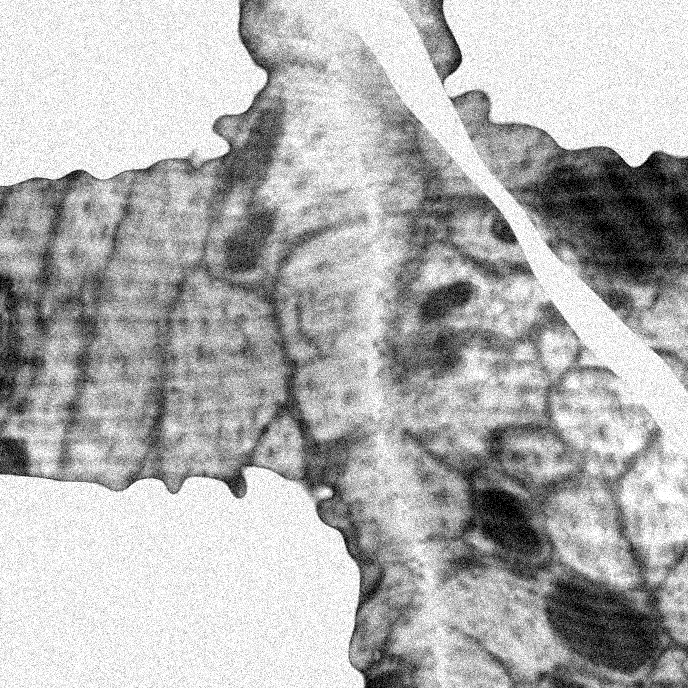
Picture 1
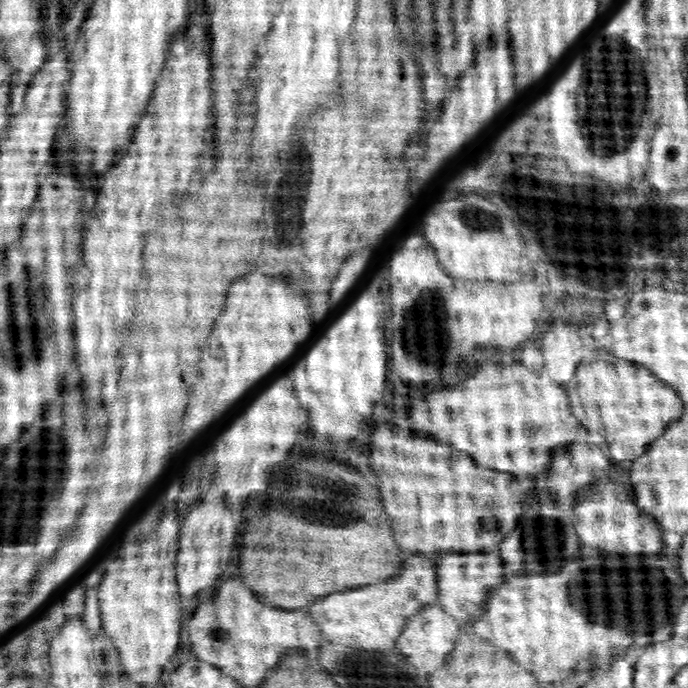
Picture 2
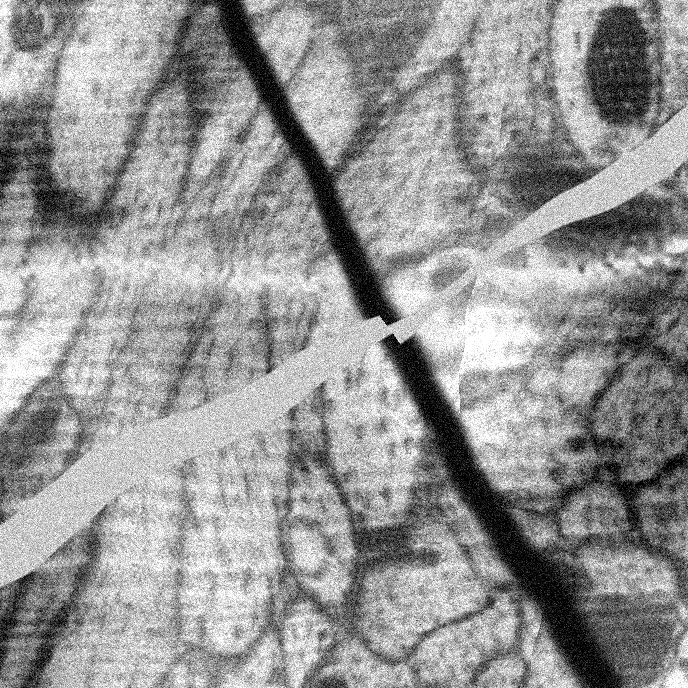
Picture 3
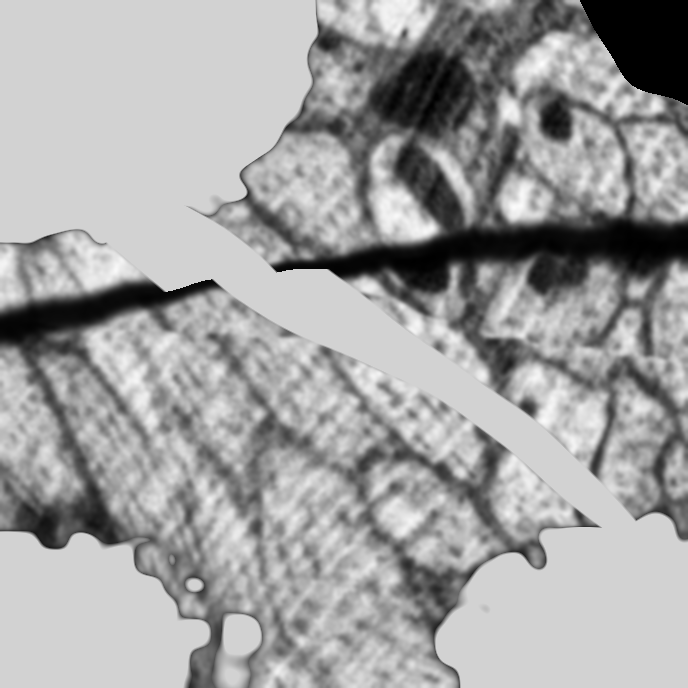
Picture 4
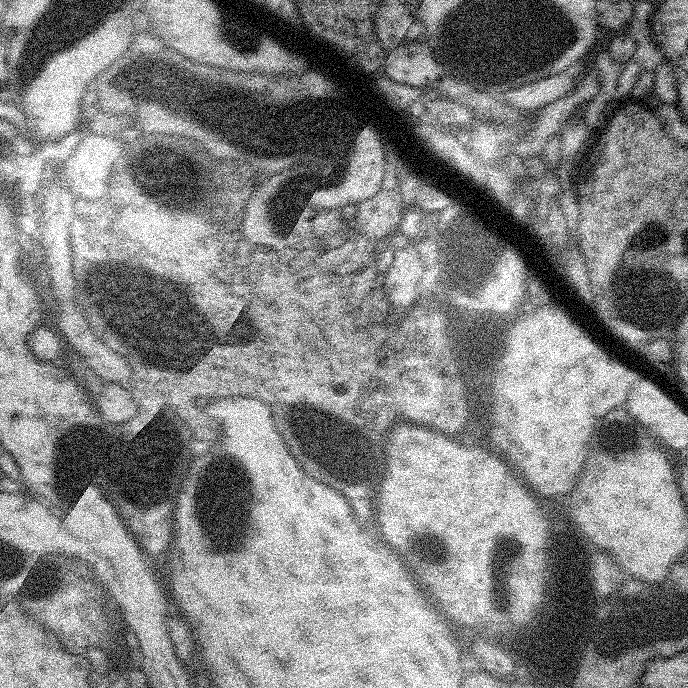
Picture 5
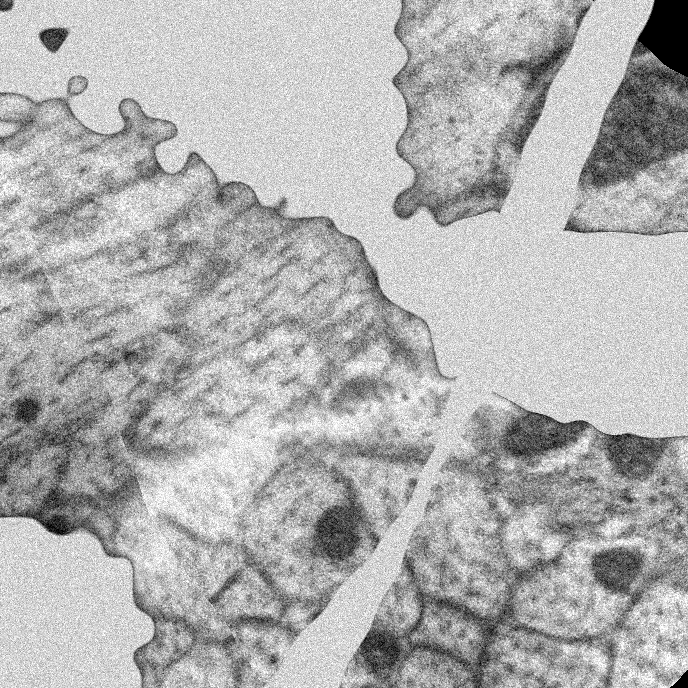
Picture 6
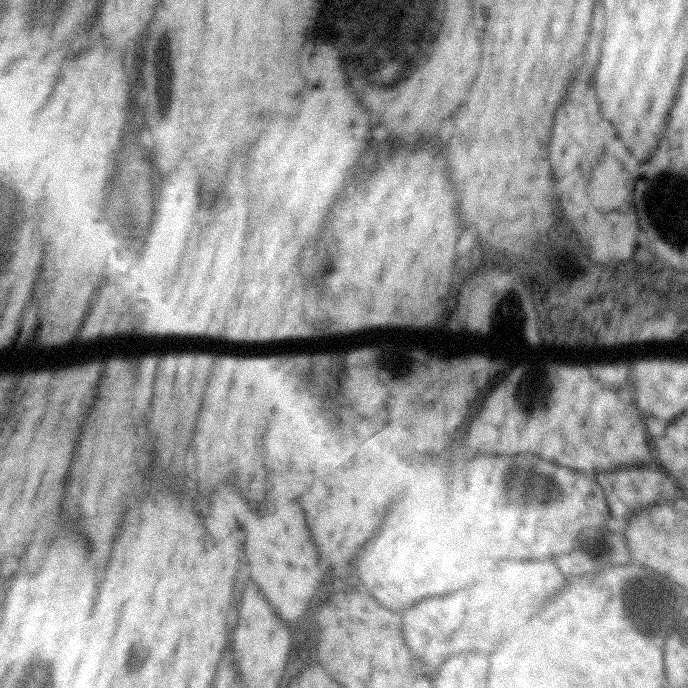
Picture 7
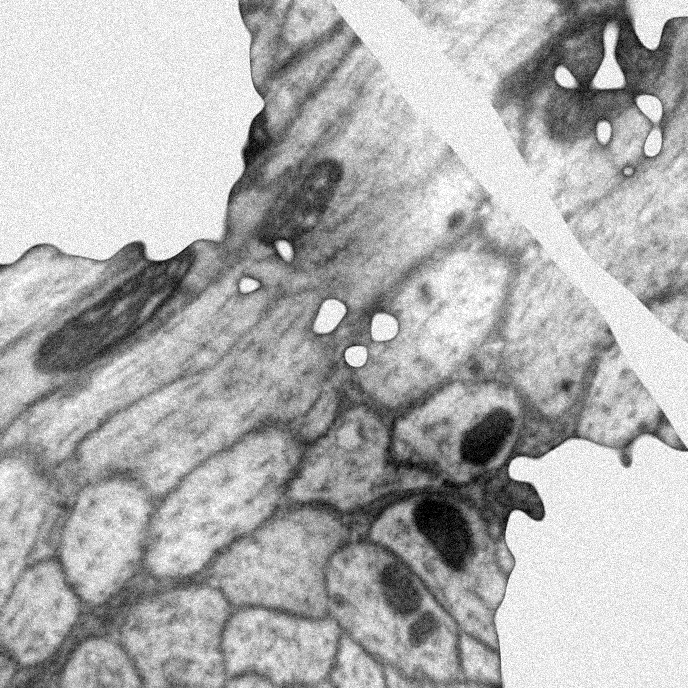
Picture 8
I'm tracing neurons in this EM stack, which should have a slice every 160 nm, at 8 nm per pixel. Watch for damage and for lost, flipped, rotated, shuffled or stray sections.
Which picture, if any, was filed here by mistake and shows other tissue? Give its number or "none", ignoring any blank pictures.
5

